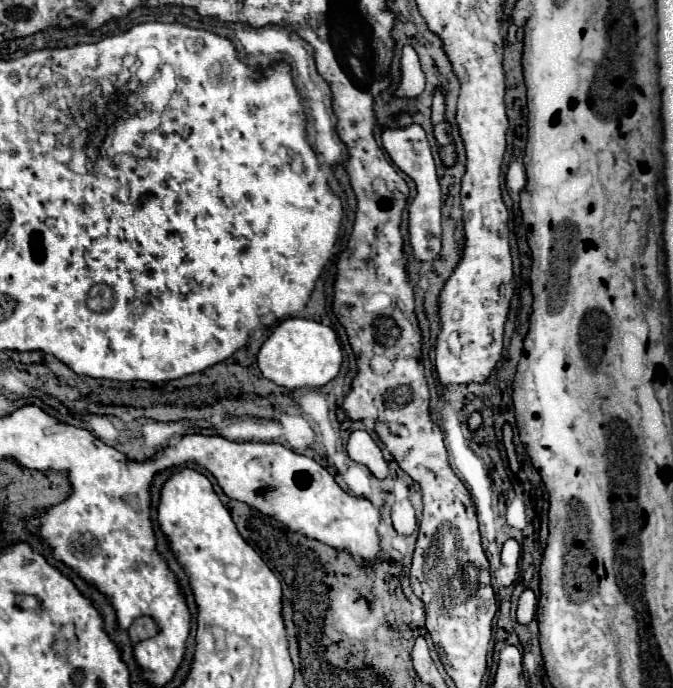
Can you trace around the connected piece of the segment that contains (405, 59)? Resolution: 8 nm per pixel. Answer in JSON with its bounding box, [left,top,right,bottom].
[397,46,425,96]

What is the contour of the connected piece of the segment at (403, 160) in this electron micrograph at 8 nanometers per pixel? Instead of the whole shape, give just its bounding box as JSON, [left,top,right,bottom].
[383,124,441,262]

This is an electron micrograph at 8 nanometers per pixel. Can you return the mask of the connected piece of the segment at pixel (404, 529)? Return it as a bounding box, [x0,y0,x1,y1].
[393,502,417,536]

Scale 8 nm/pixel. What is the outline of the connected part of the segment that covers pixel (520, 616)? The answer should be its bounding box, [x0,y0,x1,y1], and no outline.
[517,590,535,624]

